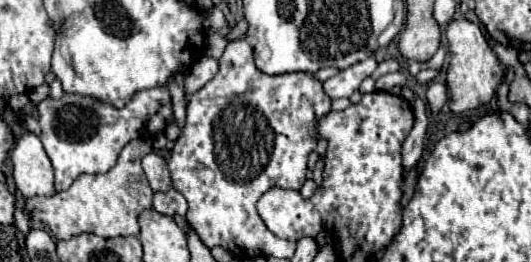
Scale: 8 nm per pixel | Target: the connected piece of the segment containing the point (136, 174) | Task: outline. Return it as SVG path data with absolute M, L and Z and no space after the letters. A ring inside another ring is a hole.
M134 140L124 146L118 162L106 174L82 174L68 190L58 192L50 198L30 198L26 206L30 216L50 228L58 240L70 240L80 234L96 234L100 238L116 236L138 236L138 216L152 208L154 192L148 186L142 170L142 158L152 152L152 140Z

